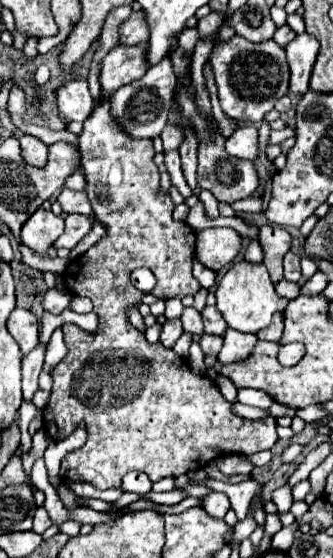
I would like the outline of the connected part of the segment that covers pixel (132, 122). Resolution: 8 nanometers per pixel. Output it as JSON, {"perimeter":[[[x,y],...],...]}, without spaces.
{"perimeter":[[[166,57],[166,61],[160,61],[160,65],[156,65],[156,69],[148,69],[140,81],[124,85],[124,89],[118,89],[116,93],[110,95],[112,119],[118,125],[122,125],[132,139],[160,137],[160,133],[168,123],[168,105],[172,105],[174,87],[176,87],[176,75],[172,73],[170,57]]]}

